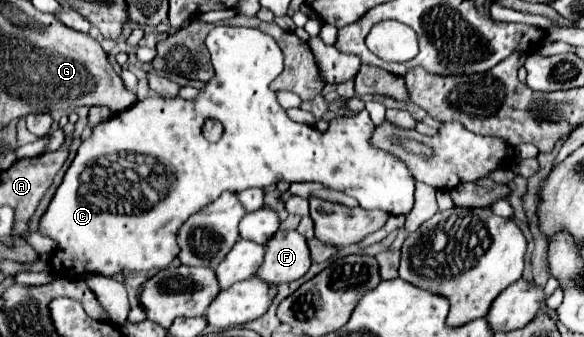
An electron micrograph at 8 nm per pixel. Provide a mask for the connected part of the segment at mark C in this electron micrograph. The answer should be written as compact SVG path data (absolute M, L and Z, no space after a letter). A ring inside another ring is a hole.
M214 26L206 38L206 48L210 52L210 60L212 60L212 66L214 66L214 78L208 80L204 86L200 86L200 92L194 100L184 100L184 98L162 98L162 96L154 96L154 98L144 98L144 100L138 100L138 106L132 106L124 112L118 112L114 114L108 122L100 122L100 126L94 126L92 128L92 134L88 140L84 140L78 148L78 154L76 158L72 160L72 166L68 168L66 176L64 176L64 182L58 186L46 214L42 216L40 220L40 232L44 236L50 236L52 240L58 242L58 248L56 248L56 254L58 258L66 258L66 274L68 276L82 276L82 274L90 274L90 272L100 272L104 276L112 276L112 274L118 274L122 270L132 270L132 272L150 272L150 270L164 270L170 266L170 262L178 256L180 248L176 244L176 232L178 228L184 224L184 220L188 216L192 216L194 212L198 212L200 208L204 208L206 204L210 204L212 200L216 200L222 192L230 190L230 192L242 192L246 188L266 188L270 184L276 184L280 180L286 180L286 182L320 182L320 184L326 184L334 190L340 190L352 198L356 198L360 202L362 208L366 210L372 210L372 208L380 208L380 210L386 210L390 214L408 214L414 206L414 180L412 180L412 174L410 170L400 162L396 160L394 156L382 152L382 150L376 150L370 146L370 134L374 130L374 122L370 120L368 112L362 110L362 112L356 112L352 115L343 115L340 118L334 118L330 122L330 128L328 132L318 132L316 128L308 126L308 124L298 124L294 120L288 118L286 110L278 104L276 100L276 94L268 88L268 84L282 72L282 50L278 48L276 40L256 28L238 28L238 26ZM206 120L218 120L222 126L224 126L224 134L222 138L216 142L216 144L210 144L204 136L202 136L202 126ZM144 156L150 156L154 162L144 162Z

